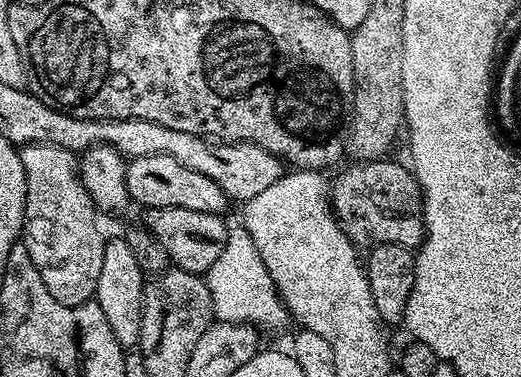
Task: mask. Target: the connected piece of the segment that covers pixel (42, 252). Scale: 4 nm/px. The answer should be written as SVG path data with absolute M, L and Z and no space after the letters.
M25 145L19 149L21 167L25 167L25 211L23 212L23 231L21 243L29 251L33 267L41 275L49 295L57 303L80 305L95 296L97 279L101 279L101 259L105 259L105 247L109 240L108 218L93 203L91 192L83 186L79 175L76 154L65 147L52 145Z

